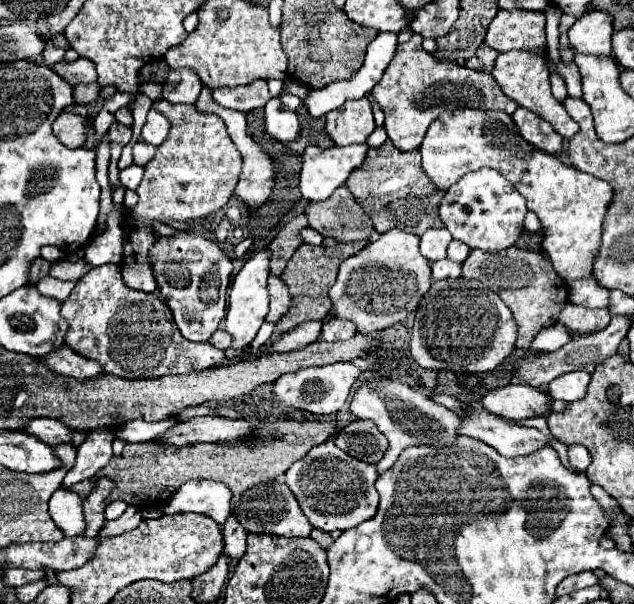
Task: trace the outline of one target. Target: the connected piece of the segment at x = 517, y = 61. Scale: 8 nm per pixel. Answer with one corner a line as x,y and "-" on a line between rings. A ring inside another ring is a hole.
518,49
518,51
498,53
498,57
496,57
496,61
494,61
492,77
496,79
496,83
500,85
500,89
502,89
504,95
508,95
510,99
514,99
520,107
526,107
526,109
530,109
532,113
536,113
538,117
550,121
552,127
554,127
564,139
570,139
570,137
578,131
578,125
568,117
564,105
558,103
558,101
552,97
546,51
542,51
542,49
536,49
536,51
520,51
520,49

